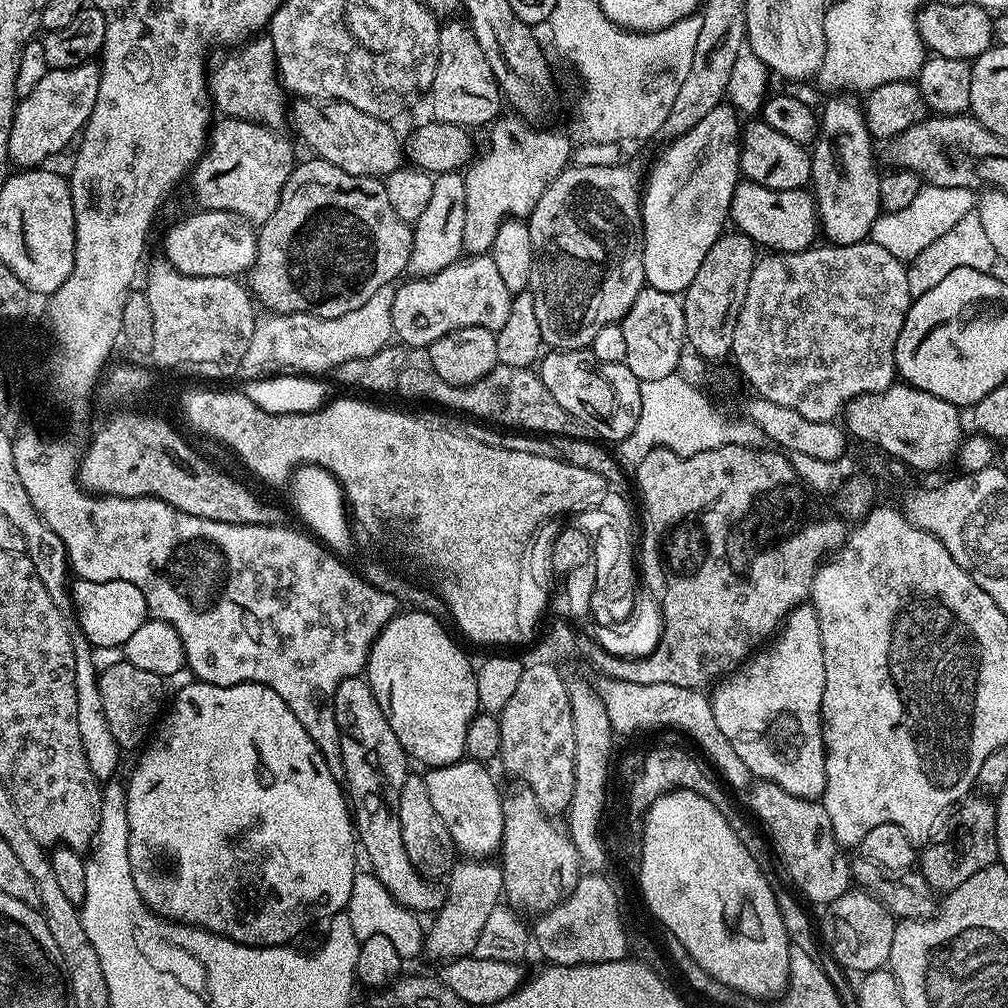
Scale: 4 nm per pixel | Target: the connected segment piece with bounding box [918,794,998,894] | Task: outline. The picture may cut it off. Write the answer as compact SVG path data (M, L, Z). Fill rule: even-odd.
M969 794L960 801L955 812L956 837L952 841L944 840L941 844L929 843L918 856L918 870L937 894L952 892L962 886L966 878L974 878L978 870L986 870L986 866L998 860L995 803L987 795Z

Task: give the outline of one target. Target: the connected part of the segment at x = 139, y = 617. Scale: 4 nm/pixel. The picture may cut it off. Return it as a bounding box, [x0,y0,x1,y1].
[71,579,149,649]

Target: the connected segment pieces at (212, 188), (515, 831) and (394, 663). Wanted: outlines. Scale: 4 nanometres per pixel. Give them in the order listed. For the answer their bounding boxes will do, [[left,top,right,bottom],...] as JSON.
[[190,118,294,226],[498,792,582,914],[366,610,478,768]]

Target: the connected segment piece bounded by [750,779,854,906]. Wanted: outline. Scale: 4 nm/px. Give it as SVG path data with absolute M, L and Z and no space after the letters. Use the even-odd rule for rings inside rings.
M766 779L753 783L750 795L752 808L756 811L757 818L764 823L763 831L779 863L780 860L784 863L789 878L796 883L795 891L801 897L804 895L812 904L827 906L849 892L854 884L852 865L849 857L844 857L847 855L834 838L834 830L828 824L823 803L812 798L795 796L780 784Z

